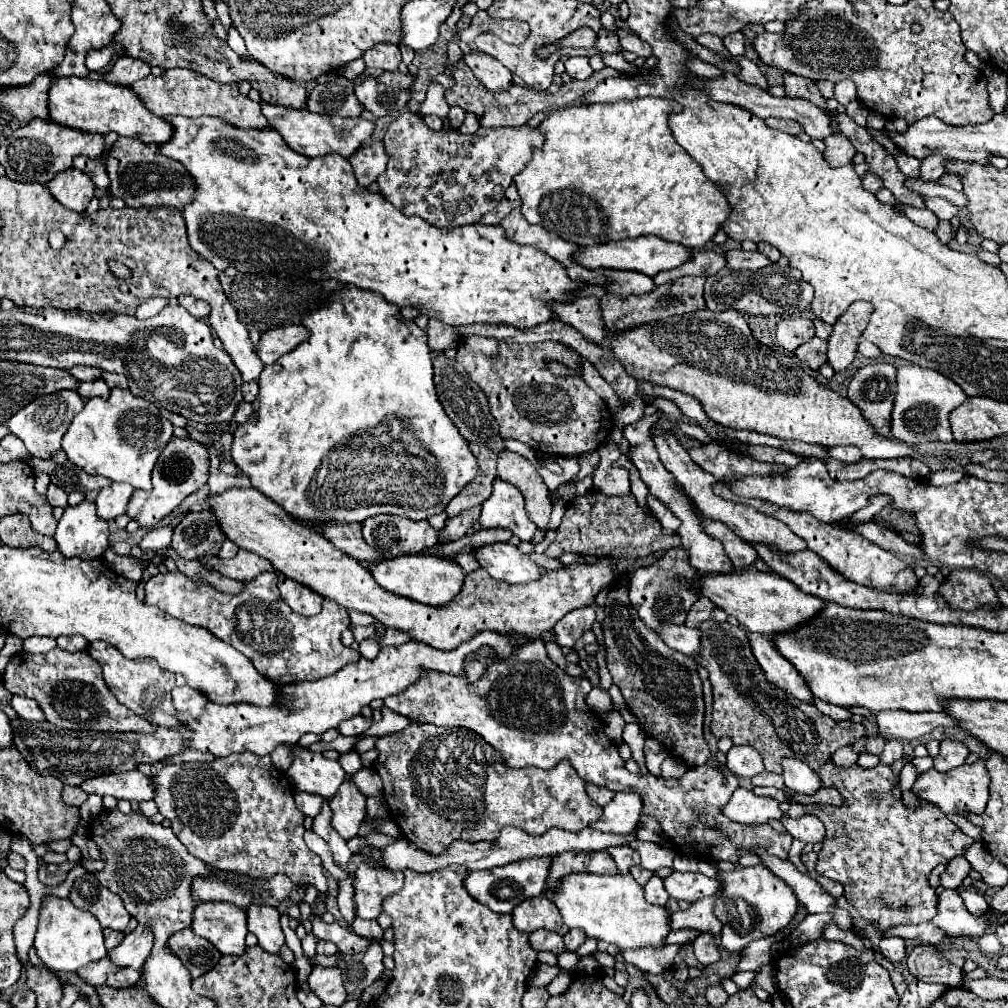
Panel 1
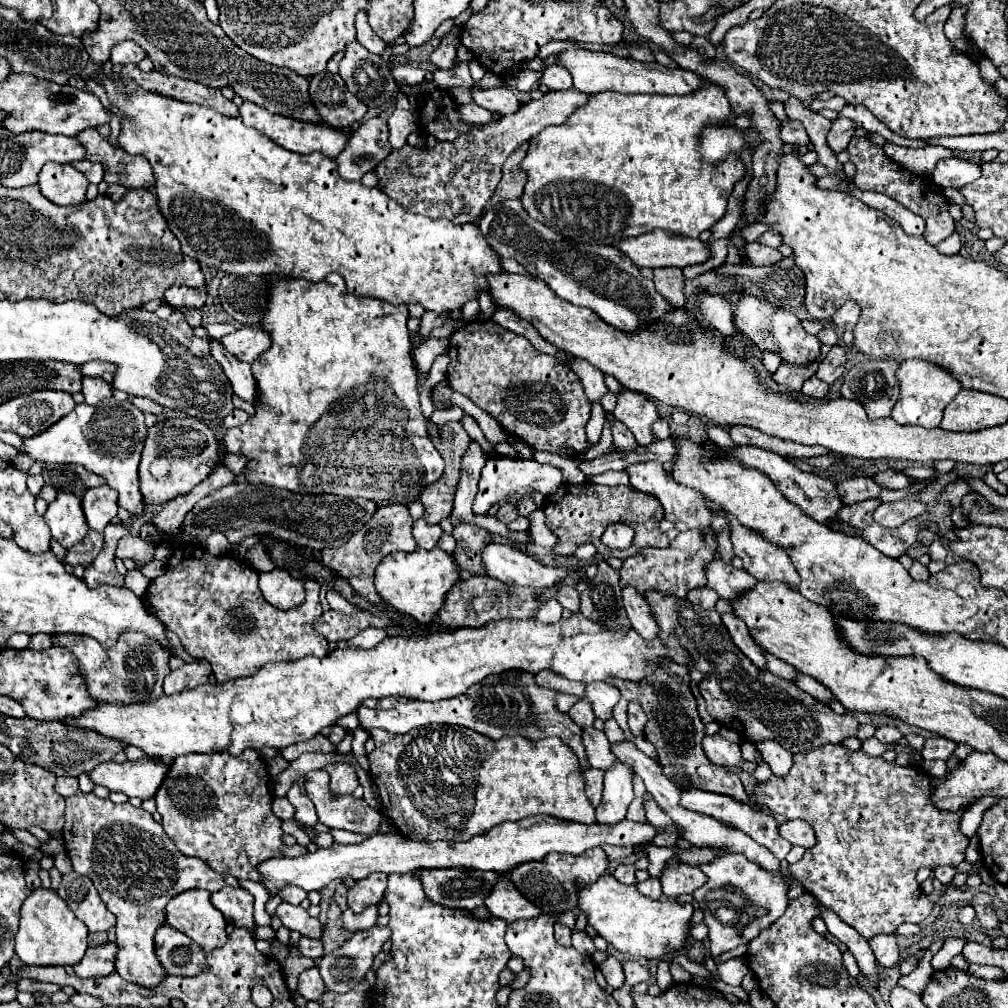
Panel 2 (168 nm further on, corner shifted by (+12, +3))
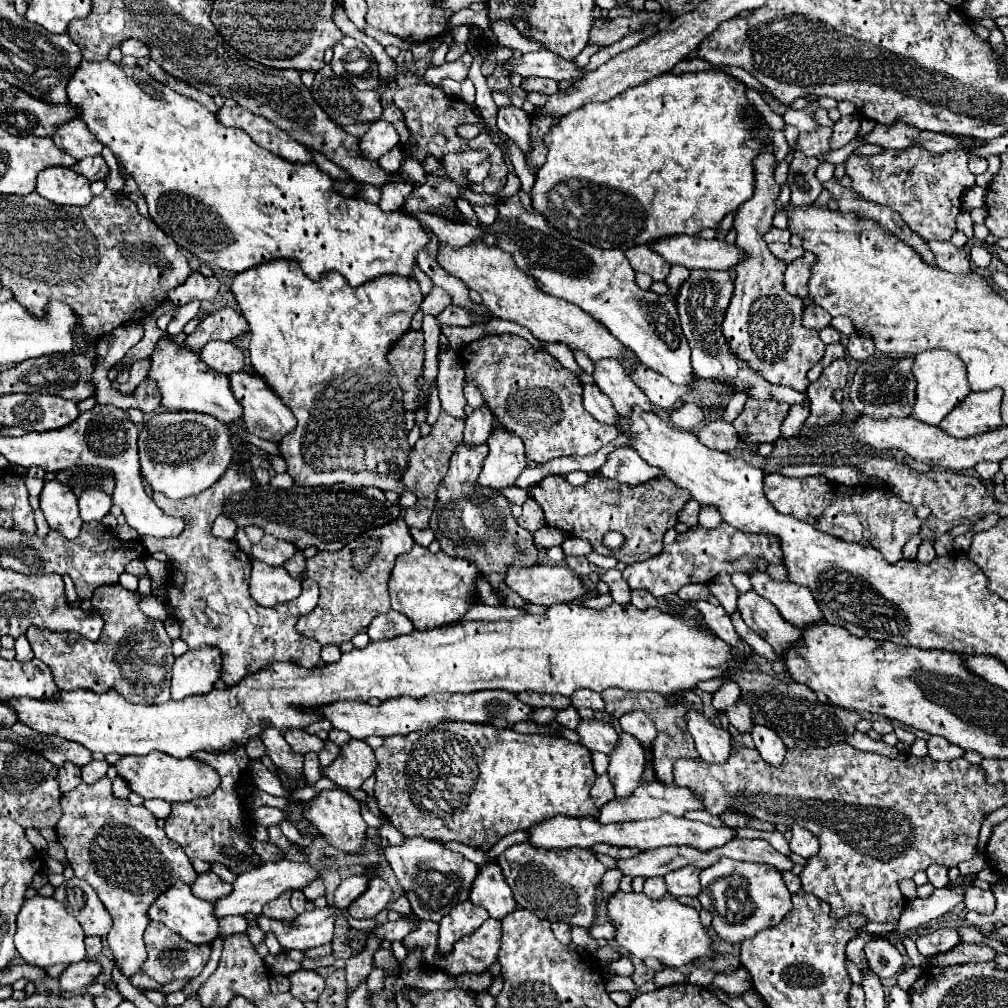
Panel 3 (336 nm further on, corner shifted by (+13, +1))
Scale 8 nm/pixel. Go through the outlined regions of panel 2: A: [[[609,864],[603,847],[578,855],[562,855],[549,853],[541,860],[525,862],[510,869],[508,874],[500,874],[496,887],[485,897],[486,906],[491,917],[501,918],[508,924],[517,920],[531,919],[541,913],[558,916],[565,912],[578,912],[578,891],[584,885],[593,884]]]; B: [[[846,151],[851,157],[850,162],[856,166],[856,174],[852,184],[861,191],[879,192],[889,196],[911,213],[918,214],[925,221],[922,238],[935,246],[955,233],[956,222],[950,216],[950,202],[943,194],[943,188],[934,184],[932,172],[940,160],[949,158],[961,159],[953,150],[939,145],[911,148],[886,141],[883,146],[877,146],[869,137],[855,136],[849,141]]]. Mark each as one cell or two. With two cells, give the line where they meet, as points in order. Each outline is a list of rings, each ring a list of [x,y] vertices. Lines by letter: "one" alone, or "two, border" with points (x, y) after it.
A: two, border (507, 874), (512, 884), (541, 912)
B: two, border (882, 146), (882, 150), (894, 161), (914, 173), (930, 176)

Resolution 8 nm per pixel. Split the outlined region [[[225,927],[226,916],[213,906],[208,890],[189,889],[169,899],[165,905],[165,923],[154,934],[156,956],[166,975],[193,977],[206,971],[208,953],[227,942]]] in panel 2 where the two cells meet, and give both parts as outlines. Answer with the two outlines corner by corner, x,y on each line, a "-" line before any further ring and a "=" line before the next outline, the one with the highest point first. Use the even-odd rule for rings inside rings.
189,889
169,899
165,905
165,923
189,936
206,953
213,953
214,950
221,948
227,942
226,916
216,906
213,906
208,890
=
163,923
154,934
156,956
166,975
198,976
207,970
208,953
189,936

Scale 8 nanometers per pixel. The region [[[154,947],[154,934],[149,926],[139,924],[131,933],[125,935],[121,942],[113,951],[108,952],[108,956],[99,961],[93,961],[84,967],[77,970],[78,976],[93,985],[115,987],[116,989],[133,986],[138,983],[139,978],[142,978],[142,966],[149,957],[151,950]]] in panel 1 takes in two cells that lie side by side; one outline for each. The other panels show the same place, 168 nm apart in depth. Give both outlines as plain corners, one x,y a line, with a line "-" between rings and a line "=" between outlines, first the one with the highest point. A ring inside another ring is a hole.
139,924
131,933
125,935
113,951
108,952
110,962
117,967
132,967
142,971
142,966
154,947
154,934
149,926
=
110,958
93,961
76,972
78,976
93,985
115,987
116,989
133,986
142,978
142,971
133,970
132,967
117,967

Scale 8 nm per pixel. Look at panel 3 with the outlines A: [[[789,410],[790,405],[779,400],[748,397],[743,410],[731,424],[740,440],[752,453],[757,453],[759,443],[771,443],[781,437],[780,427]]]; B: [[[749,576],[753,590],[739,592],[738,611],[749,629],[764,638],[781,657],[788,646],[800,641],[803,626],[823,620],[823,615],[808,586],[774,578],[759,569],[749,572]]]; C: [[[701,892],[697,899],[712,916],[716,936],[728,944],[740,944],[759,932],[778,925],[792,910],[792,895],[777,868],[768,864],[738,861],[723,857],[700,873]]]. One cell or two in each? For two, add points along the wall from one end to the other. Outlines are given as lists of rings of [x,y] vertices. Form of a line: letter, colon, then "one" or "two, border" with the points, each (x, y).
A: one
B: two, border (753, 588), (758, 594), (767, 599), (790, 624), (800, 630)
C: one

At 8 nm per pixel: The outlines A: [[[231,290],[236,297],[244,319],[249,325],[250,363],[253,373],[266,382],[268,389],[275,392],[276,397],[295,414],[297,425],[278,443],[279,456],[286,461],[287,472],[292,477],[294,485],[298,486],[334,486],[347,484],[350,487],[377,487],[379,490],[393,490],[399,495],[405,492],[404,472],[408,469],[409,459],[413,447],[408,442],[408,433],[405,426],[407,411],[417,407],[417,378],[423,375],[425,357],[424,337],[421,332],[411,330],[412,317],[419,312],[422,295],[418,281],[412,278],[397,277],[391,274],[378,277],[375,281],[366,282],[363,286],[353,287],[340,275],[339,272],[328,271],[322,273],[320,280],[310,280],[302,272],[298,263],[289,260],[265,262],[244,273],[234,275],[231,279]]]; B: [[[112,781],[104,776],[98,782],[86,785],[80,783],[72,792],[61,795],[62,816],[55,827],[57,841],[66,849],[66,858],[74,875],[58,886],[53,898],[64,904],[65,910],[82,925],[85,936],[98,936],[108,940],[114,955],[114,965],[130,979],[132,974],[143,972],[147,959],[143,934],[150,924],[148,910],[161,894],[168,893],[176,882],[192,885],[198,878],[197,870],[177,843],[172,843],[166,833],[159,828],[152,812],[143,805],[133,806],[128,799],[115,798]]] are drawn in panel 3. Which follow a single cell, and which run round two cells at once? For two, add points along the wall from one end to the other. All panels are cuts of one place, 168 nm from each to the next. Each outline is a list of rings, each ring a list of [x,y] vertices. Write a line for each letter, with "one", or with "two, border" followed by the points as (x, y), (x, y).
A: two, border (410, 328), (388, 354), (388, 361), (398, 380), (402, 402), (407, 410)
B: two, border (74, 877), (80, 877), (93, 889), (111, 917), (111, 928), (105, 936)

